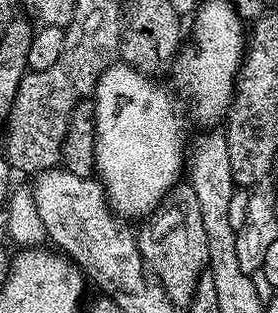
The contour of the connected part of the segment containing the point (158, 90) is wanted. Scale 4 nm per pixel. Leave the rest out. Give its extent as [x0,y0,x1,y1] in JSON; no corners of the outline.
[92,62,188,218]

